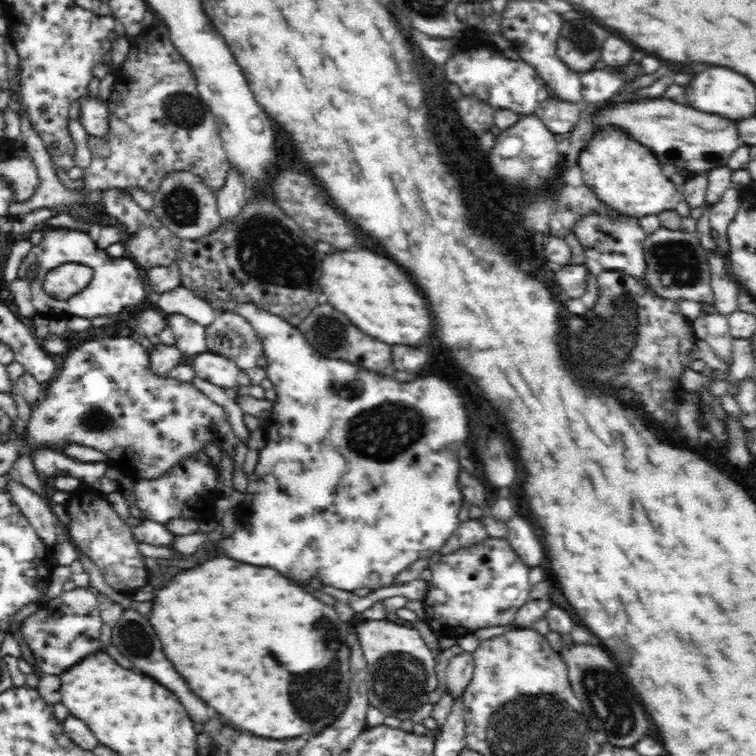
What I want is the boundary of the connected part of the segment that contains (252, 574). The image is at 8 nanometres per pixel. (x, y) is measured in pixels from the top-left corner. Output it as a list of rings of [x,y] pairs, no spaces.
[[[216,558],[216,560],[200,564],[198,568],[176,574],[176,578],[172,578],[162,590],[156,592],[156,600],[154,600],[153,606],[150,622],[152,622],[156,634],[162,640],[166,656],[170,656],[170,660],[174,660],[174,664],[178,664],[178,672],[182,672],[182,676],[186,676],[186,682],[190,684],[190,688],[194,688],[194,692],[198,692],[198,696],[208,706],[212,706],[218,714],[228,718],[238,728],[244,728],[244,730],[248,730],[256,736],[274,738],[274,740],[284,738],[285,740],[286,738],[296,738],[296,736],[308,734],[308,732],[324,730],[345,709],[344,706],[348,702],[348,678],[342,676],[340,670],[344,674],[348,674],[350,664],[348,664],[348,654],[344,658],[340,658],[340,652],[342,652],[342,648],[344,650],[351,648],[350,644],[346,642],[348,640],[346,636],[350,632],[350,624],[342,622],[338,614],[334,612],[334,608],[326,606],[324,602],[320,602],[312,594],[304,592],[294,582],[290,582],[288,578],[278,574],[274,568],[260,568],[260,566],[252,566],[252,564],[242,564],[242,562],[236,562],[232,558]]]

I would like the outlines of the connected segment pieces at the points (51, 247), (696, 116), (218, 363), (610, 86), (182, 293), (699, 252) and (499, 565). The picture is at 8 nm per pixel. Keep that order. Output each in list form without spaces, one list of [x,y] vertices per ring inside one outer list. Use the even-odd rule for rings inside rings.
[[[62,228],[43,230],[42,240],[30,249],[28,256],[20,264],[17,276],[20,279],[26,278],[28,270],[32,266],[37,266],[38,275],[34,276],[32,282],[28,284],[30,288],[28,298],[34,303],[37,312],[44,316],[80,316],[80,318],[88,319],[96,318],[96,316],[109,317],[112,314],[124,312],[126,306],[134,306],[134,304],[142,302],[144,298],[147,300],[149,289],[143,270],[129,257],[112,258],[109,256],[105,249],[98,247],[90,232],[84,230],[72,231]],[[69,263],[82,264],[92,268],[92,280],[82,292],[78,292],[66,300],[56,299],[42,288],[42,282],[50,270]]]
[[[647,98],[638,101],[622,101],[606,105],[597,112],[598,124],[595,132],[603,125],[620,125],[635,140],[656,154],[661,165],[671,164],[680,169],[688,168],[697,173],[728,166],[728,160],[742,144],[739,122],[720,113],[702,112],[692,106],[676,104],[672,100]]]
[[[207,350],[194,356],[191,366],[200,380],[208,380],[208,382],[226,389],[239,386],[236,376],[238,376],[241,368],[235,361],[225,356]]]
[[[638,58],[630,60],[630,64],[626,66],[611,66],[610,69],[593,69],[590,72],[582,72],[580,78],[584,103],[597,104],[611,100],[624,83],[643,74]]]
[[[178,286],[161,294],[158,301],[150,308],[156,308],[168,314],[183,314],[195,320],[198,324],[209,325],[216,317],[217,312],[207,304],[207,301],[196,296],[190,289]]]
[[[660,226],[646,236],[643,245],[647,263],[644,275],[658,297],[675,301],[682,299],[685,303],[695,304],[715,302],[707,250],[700,244],[697,232],[671,230]]]
[[[488,536],[468,548],[461,546],[453,553],[437,555],[435,559],[427,562],[427,566],[432,572],[432,579],[428,582],[429,589],[423,600],[426,611],[424,621],[437,638],[457,639],[478,629],[507,626],[515,621],[517,611],[529,600],[531,586],[528,574],[531,568],[522,562],[507,539]]]

